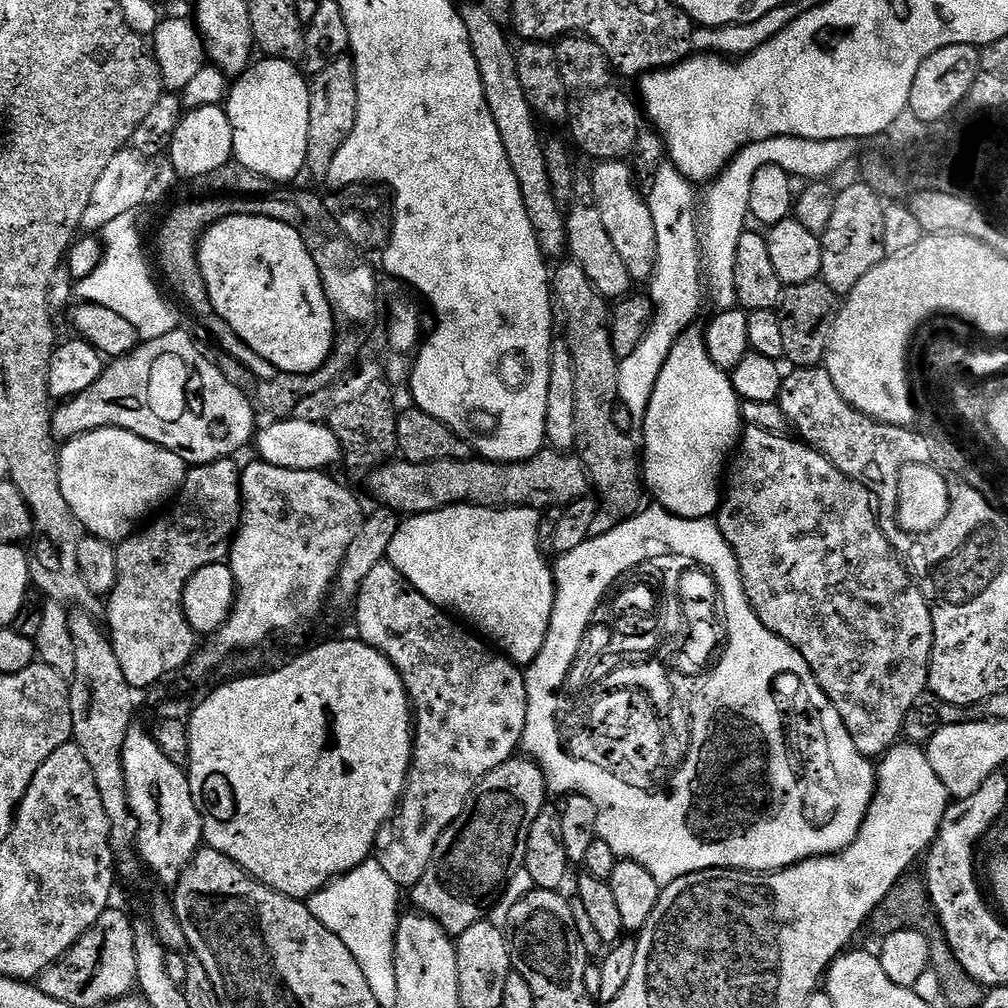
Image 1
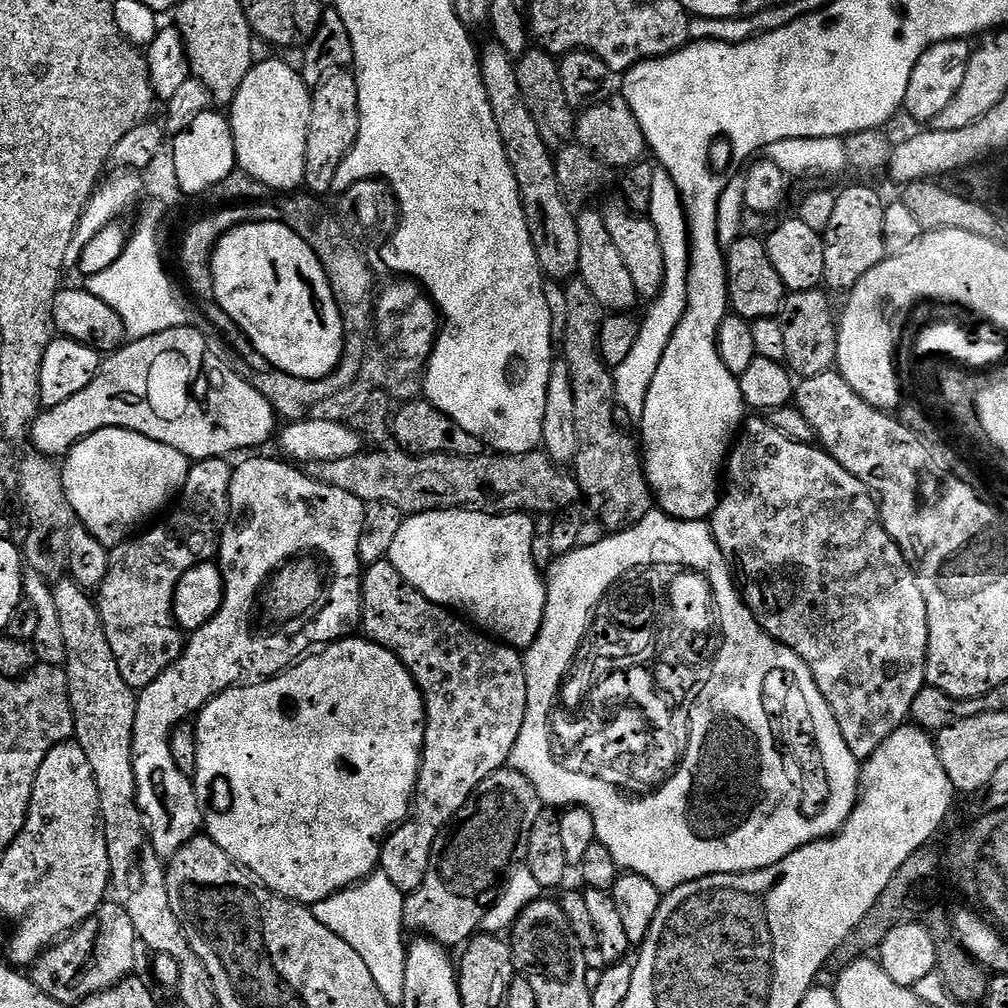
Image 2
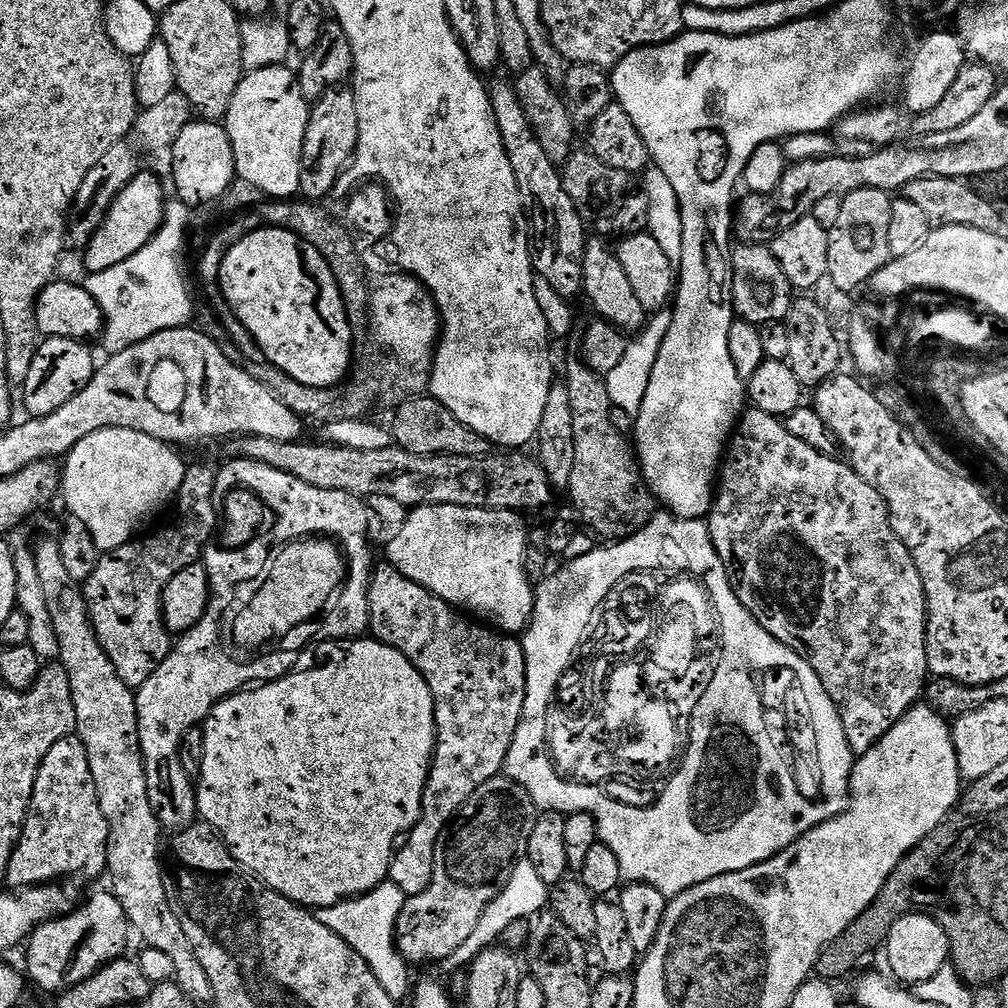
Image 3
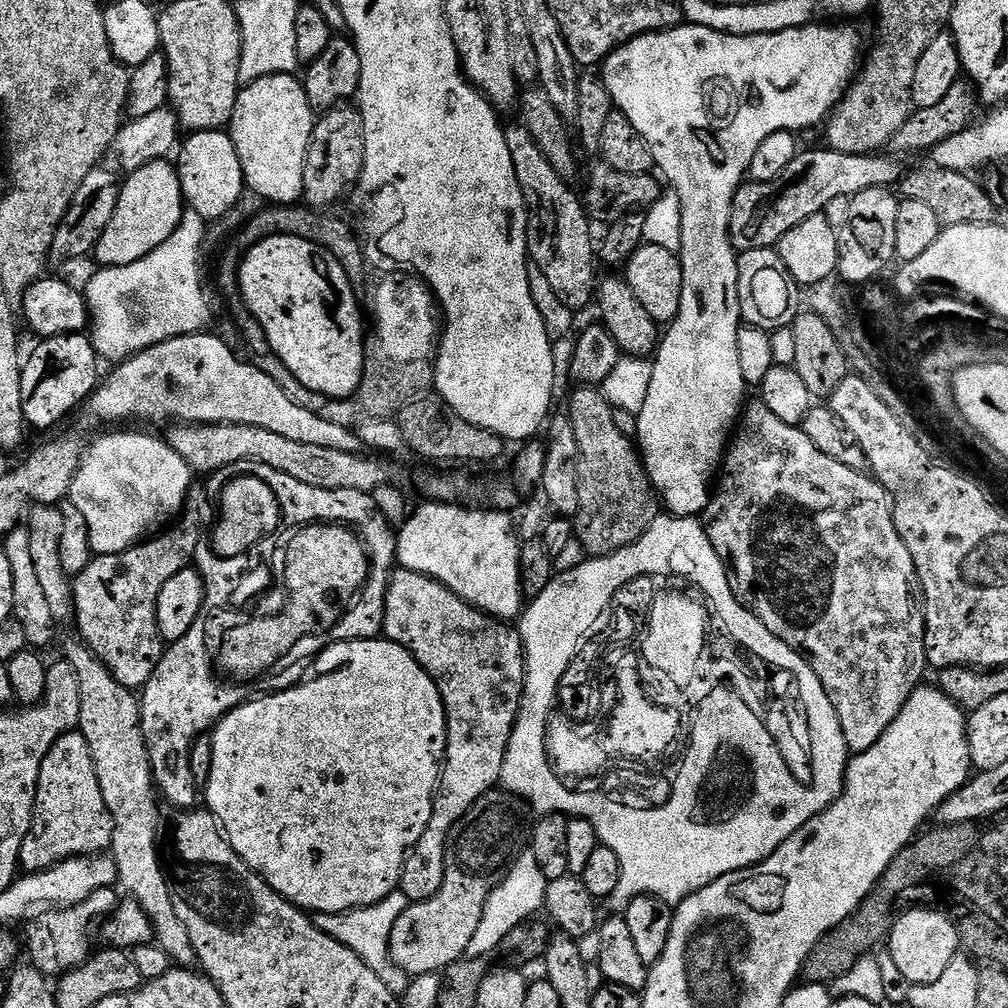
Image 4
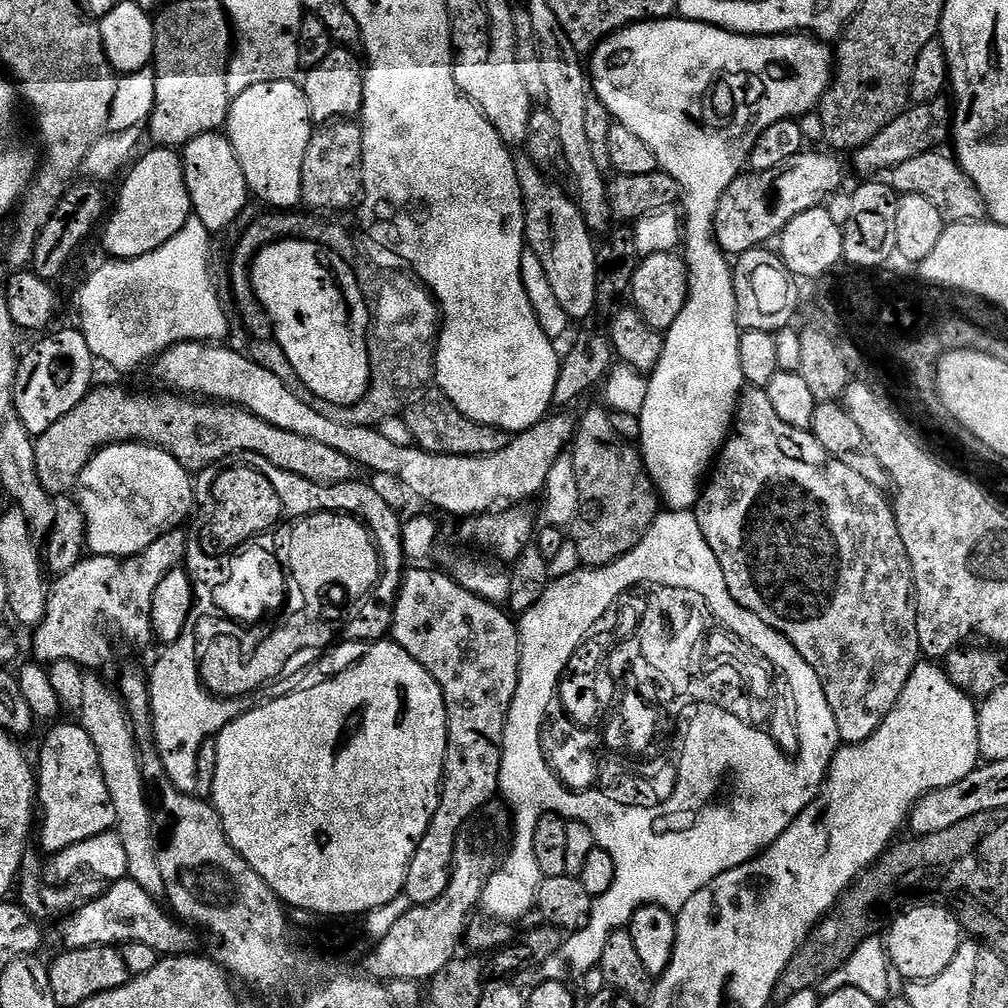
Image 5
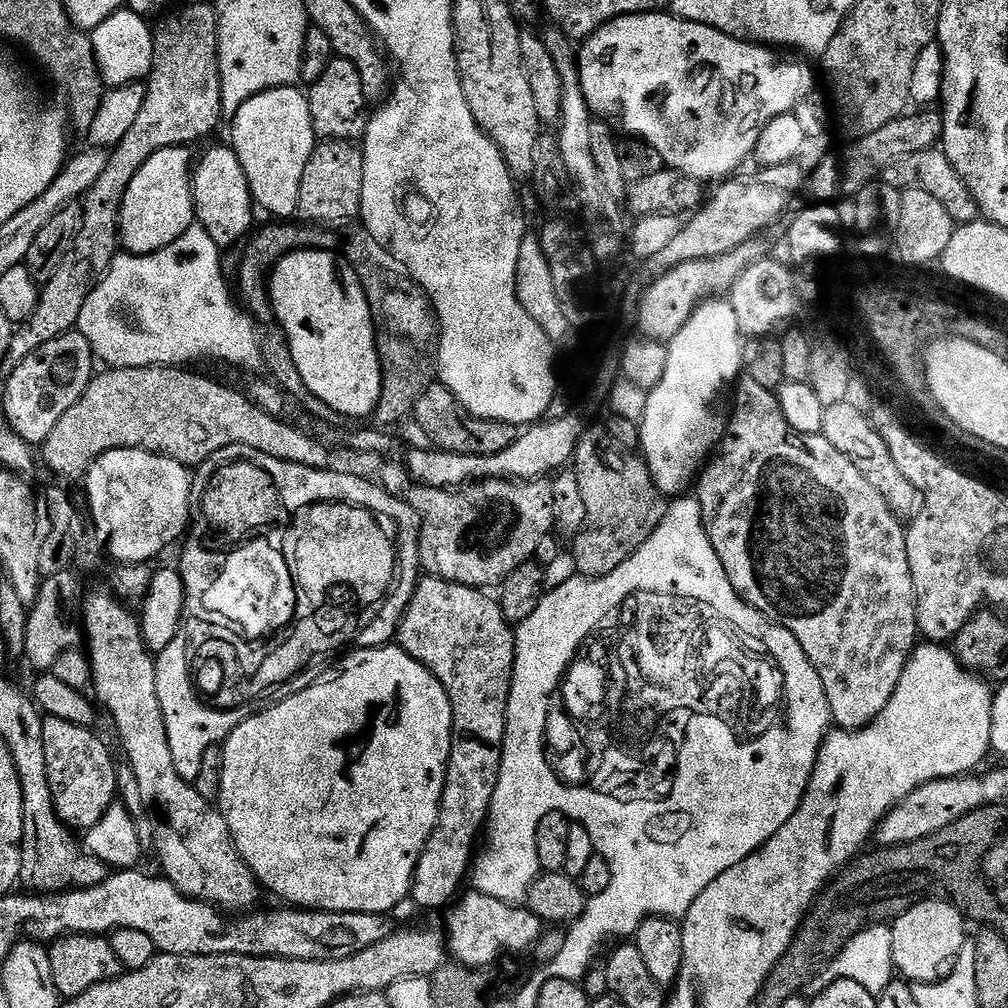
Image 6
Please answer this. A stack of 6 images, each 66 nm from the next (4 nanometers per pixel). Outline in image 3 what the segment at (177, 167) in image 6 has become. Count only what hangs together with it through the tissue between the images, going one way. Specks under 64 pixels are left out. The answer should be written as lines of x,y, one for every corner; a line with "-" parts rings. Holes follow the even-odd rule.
141,170
125,188
117,194
104,225
92,236
88,247
83,249
84,264
89,273
105,272
110,266
118,266
126,262
142,246
146,246
156,237
156,231
164,224
164,206
166,195
160,180
154,173

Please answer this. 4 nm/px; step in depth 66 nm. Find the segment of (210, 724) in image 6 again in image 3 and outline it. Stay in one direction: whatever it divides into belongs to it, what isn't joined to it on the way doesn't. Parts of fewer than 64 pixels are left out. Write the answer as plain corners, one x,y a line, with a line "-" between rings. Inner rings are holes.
211,623
199,624
190,631
183,633
175,641
166,662
162,662
162,666
158,666
158,670
154,670
154,674
150,674
150,678
146,678
146,682
141,688
135,689
136,709
138,710
138,738
146,766
150,806
154,806
156,816
165,829
183,830
189,828
198,816
194,781
188,777
186,770
182,770
182,762
180,761
182,738
192,728
203,725
212,713
212,707
215,704
220,703
228,696
233,696
235,692
241,691
245,687
243,678
235,676
224,665
224,659
226,659
226,652
216,642
214,625

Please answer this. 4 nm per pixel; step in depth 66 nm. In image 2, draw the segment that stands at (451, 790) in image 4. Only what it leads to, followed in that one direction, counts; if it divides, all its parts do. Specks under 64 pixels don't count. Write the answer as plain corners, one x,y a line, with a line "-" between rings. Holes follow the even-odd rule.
387,558
369,564
363,569
360,582
360,622
363,635
367,639
373,640
378,646
382,646
386,650
390,650
404,663
406,670
410,670
414,682
419,686
420,693
424,696
424,757
420,763
412,811
407,820
403,820
401,824
396,825
389,832
388,839
380,848
379,871
383,872
386,878
390,878
390,882
394,882
394,886
398,886
400,892
407,894
422,886
422,882
426,878
426,870
430,866
432,847
436,839
440,837
441,832
460,815
462,806
466,806
466,802
471,800
472,795
478,790
478,786
482,782
486,782
486,778
490,778
490,774
494,774
500,768
505,767
512,759
514,742
518,742
518,734
522,734
522,722
526,718
526,706
528,705
524,657
517,649
511,648
508,644
502,644
483,631
477,630
467,619
461,618
457,613
440,604
430,602
430,598
426,598
414,586
410,586
410,582
406,582
406,578
402,578
402,574
398,574
396,567

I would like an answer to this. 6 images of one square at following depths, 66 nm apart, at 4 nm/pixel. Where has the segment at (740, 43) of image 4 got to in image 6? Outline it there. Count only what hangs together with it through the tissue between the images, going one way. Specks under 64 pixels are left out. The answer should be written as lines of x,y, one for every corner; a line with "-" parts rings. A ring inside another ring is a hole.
667,11
639,12
633,16
620,16
609,24
604,24
593,36
583,41
578,48
578,63
580,65
580,85
586,102
597,117
607,118
609,121
620,120
622,127
633,137
639,138
644,143
654,146
658,154
662,154
667,167
678,170
701,182
720,182
733,175
741,167
744,159
751,157
756,150
758,134
764,128
766,122
774,118
792,112
797,104
805,103
809,98
808,91
812,88
812,68
804,59
796,54
788,54
788,57
779,56
777,49
746,40
737,40
735,36
727,36
725,32
714,30
705,24
695,24
689,20
682,20
679,16
673,16
-
709,298
699,304
673,340
667,341
668,357
666,374
662,382
648,392
646,414
639,420
640,444
644,463
648,465
654,486
664,498
680,498
693,487
698,473
706,461
715,453
726,431
726,412
720,409
724,391
731,389
741,379
744,363
744,340
734,318
731,299

